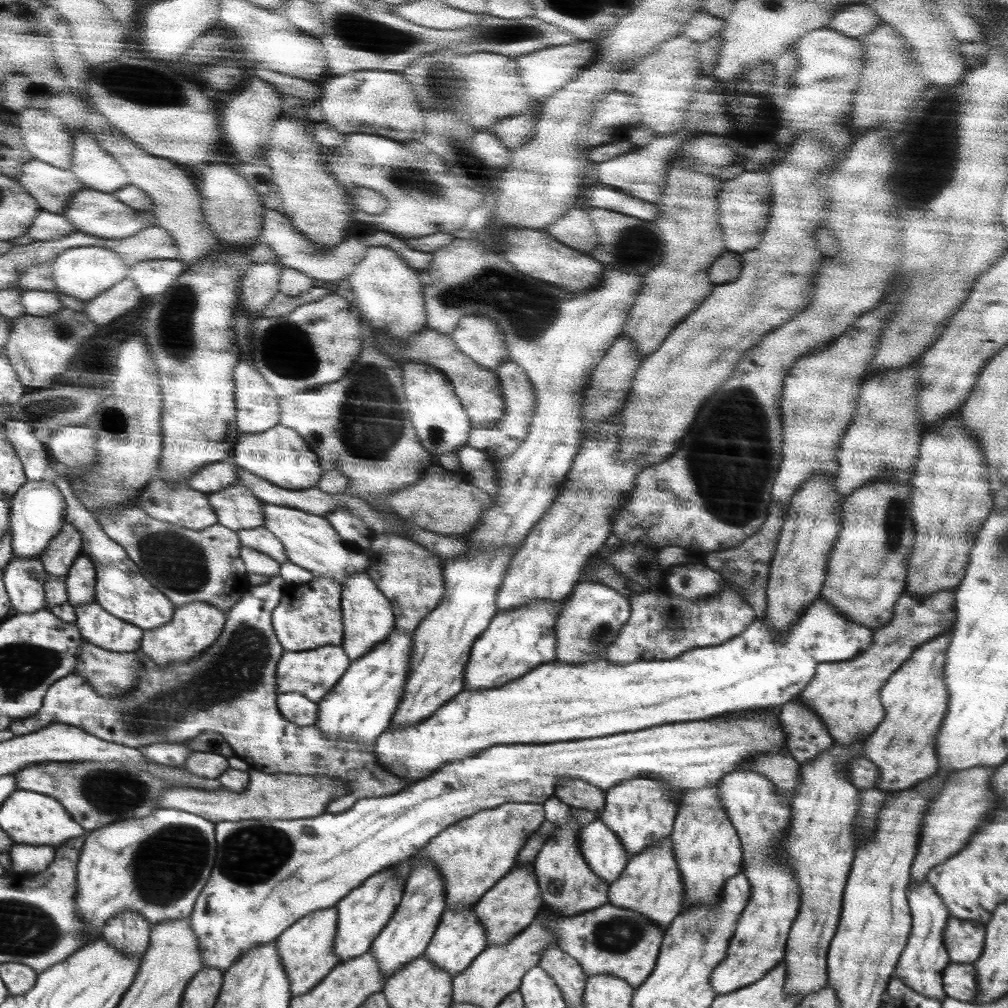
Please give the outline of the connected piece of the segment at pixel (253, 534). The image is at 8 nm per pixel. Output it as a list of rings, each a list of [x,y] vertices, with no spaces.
[[[265,526],[255,529],[239,530],[242,546],[248,546],[259,550],[264,554],[276,559],[280,564],[288,561],[287,551],[284,550],[282,540]]]

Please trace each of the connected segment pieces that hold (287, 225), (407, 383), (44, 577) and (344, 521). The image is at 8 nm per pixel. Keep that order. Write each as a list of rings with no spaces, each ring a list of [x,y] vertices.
[[[271,209],[264,218],[261,242],[268,244],[274,250],[277,260],[282,266],[301,270],[307,275],[311,275],[311,278],[326,280],[326,282],[347,280],[349,276],[352,276],[356,265],[364,258],[369,247],[364,243],[364,236],[358,236],[355,232],[330,249],[320,249],[302,231],[294,228],[292,222],[284,214]]]
[[[408,362],[404,365],[404,390],[407,391],[408,406],[411,410],[411,422],[414,424],[419,442],[431,453],[431,456],[451,453],[467,444],[473,429],[469,414],[462,408],[451,380],[436,366],[424,362]]]
[[[15,557],[5,570],[15,613],[34,614],[48,607],[47,582],[52,576],[41,558]]]
[[[338,509],[324,517],[339,532],[340,538],[347,543],[356,542],[362,549],[368,548],[377,536],[363,519],[356,517],[348,509]]]

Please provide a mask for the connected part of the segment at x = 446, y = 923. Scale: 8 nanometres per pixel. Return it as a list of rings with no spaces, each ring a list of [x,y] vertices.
[[[473,908],[446,910],[425,953],[436,965],[444,967],[454,976],[458,975],[472,965],[475,958],[487,948],[485,932],[486,927]]]

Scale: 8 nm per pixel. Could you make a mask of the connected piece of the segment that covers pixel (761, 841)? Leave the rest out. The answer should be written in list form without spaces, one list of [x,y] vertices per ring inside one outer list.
[[[754,771],[727,774],[715,786],[719,787],[724,810],[742,840],[742,873],[751,883],[751,901],[738,918],[727,957],[711,974],[711,985],[719,996],[755,984],[780,964],[791,926],[799,916],[801,894],[795,871],[781,854],[782,842],[791,826],[791,800],[780,797],[780,791],[767,775]]]

